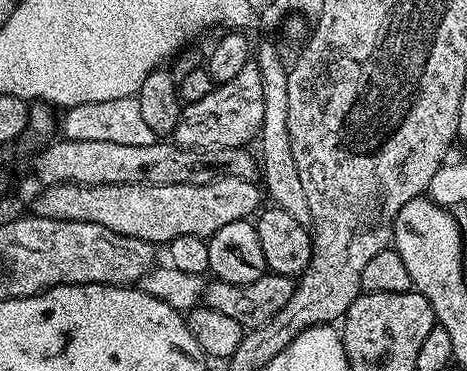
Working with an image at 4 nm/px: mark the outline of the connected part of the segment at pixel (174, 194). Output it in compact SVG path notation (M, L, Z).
M226 174L216 175L210 184L52 184L42 191L33 208L36 216L93 222L156 246L166 246L173 238L181 238L181 234L210 238L229 222L254 217L265 200L255 180Z

